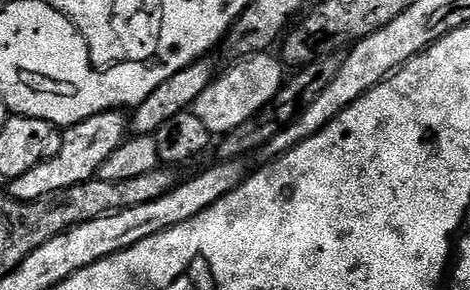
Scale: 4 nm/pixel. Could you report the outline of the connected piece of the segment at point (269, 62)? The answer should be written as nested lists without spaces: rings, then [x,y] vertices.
[[[269,52],[259,53],[231,64],[230,70],[223,77],[222,74],[215,76],[210,86],[194,101],[192,106],[194,116],[200,119],[200,123],[204,123],[204,127],[212,135],[225,135],[240,127],[240,123],[263,112],[273,101],[274,96],[282,90],[283,62],[277,56],[274,56],[275,58],[270,56]]]

